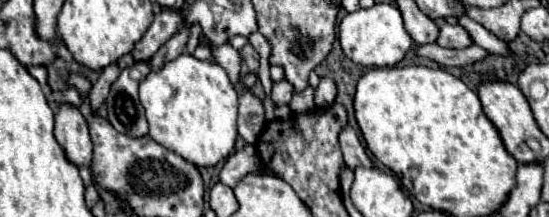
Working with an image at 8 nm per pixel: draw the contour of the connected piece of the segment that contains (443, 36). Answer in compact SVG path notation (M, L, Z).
M437 20L437 24L439 24L439 32L441 32L439 40L437 40L439 46L445 46L445 48L467 48L467 46L473 44L473 38L469 36L469 32L463 26L459 26L459 24L451 26L451 24L443 22L443 20Z

